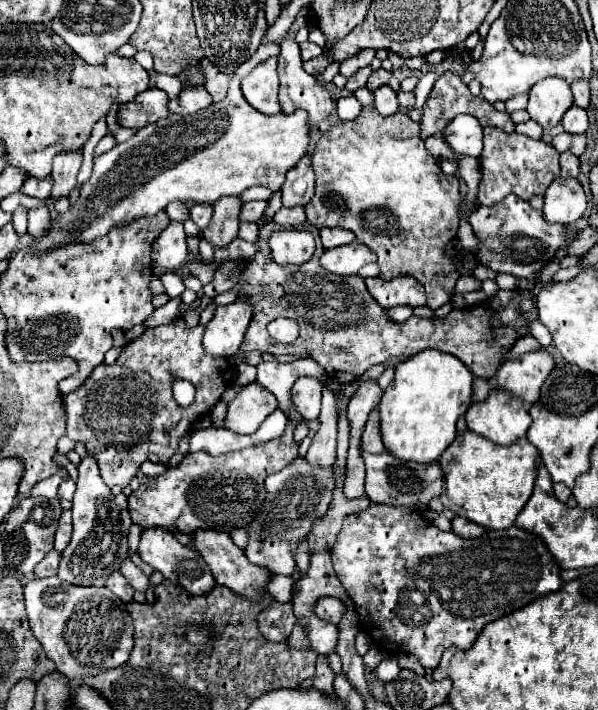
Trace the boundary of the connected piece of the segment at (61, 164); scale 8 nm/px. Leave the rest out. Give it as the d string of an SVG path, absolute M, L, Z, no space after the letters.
M75 150L75 152L61 152L55 156L53 160L53 180L55 186L51 190L51 200L55 202L59 196L67 196L75 186L77 186L77 174L83 162L83 152Z

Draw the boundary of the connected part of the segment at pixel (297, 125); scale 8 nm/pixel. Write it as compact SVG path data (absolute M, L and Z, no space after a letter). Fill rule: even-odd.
M262 43L251 58L236 69L225 100L191 116L169 114L167 118L137 130L133 138L117 144L109 152L95 156L93 174L79 188L77 202L65 214L51 218L49 232L41 242L33 242L29 248L41 254L77 240L89 244L95 238L109 234L113 226L127 226L137 218L155 216L173 200L211 204L217 196L227 196L227 180L235 180L235 164L241 178L241 192L251 186L265 186L273 192L279 190L287 170L291 170L307 152L309 128L305 128L305 114L259 114L255 108L249 108L249 102L241 96L240 87L241 80L259 63L277 57L279 52L276 43ZM207 152L211 154L211 172Z

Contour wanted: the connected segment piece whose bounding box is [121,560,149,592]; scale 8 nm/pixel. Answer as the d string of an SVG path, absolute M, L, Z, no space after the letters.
M125 560L121 564L121 574L127 578L127 582L135 588L135 590L141 590L145 592L149 588L149 578L131 562L131 560Z

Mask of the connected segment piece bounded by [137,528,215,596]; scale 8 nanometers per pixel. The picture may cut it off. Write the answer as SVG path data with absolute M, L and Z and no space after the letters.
M149 528L149 530L145 530L141 534L141 542L139 542L137 554L153 570L159 570L167 580L171 580L175 586L181 586L183 590L187 590L193 596L207 594L215 586L215 578L213 578L207 562L203 560L203 556L197 550L179 544L177 538L165 528Z

